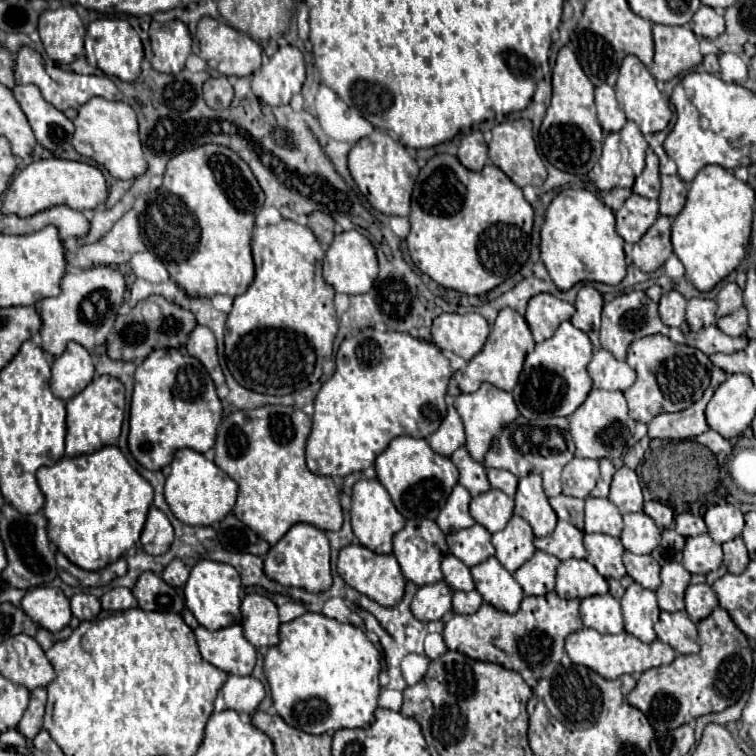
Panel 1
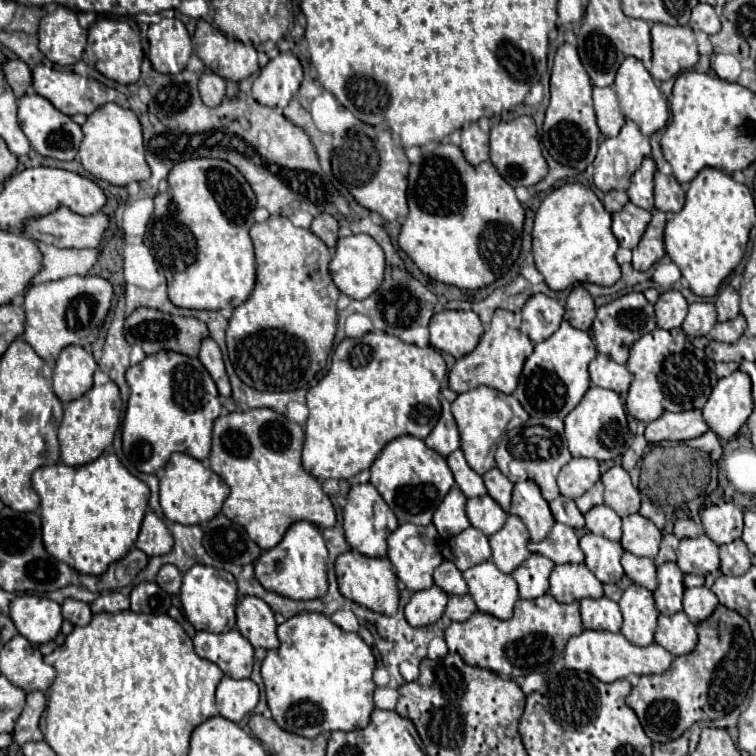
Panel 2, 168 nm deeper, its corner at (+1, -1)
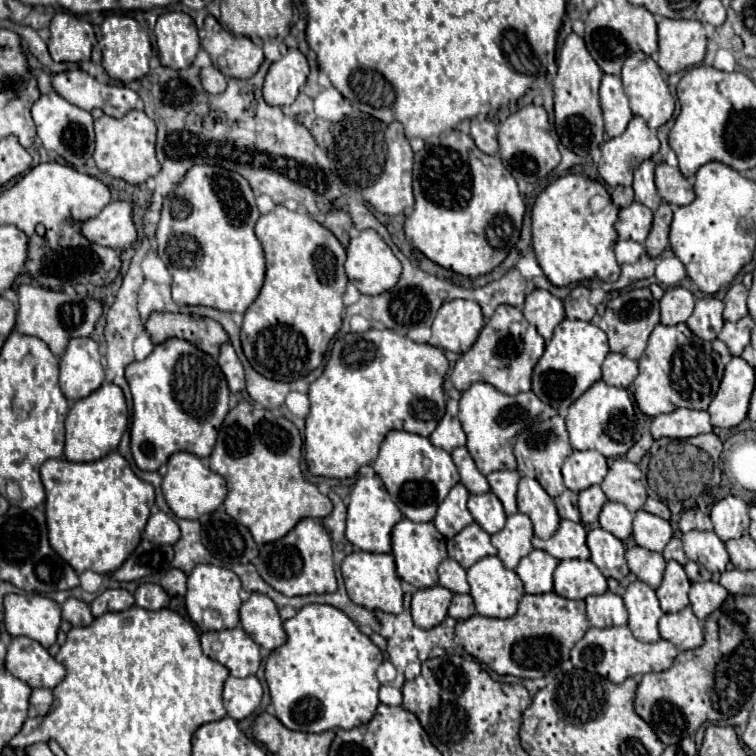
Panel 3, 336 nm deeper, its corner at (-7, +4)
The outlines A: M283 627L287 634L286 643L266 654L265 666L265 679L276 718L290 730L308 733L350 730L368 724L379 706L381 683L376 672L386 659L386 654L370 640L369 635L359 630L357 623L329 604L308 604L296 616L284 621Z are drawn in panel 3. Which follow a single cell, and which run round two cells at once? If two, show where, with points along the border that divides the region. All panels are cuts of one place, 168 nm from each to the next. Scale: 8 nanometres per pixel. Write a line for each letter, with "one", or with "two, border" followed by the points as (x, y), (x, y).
A: one

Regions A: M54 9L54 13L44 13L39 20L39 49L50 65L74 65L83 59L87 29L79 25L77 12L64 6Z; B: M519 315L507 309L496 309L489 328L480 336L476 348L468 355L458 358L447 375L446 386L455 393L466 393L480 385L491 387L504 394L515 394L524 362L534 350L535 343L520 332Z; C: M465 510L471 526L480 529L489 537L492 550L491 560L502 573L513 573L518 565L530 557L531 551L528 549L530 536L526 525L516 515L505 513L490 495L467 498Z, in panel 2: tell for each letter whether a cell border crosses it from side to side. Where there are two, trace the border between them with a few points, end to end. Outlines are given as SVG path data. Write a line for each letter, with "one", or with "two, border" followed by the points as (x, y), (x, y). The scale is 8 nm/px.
A: one
B: one
C: two, border (508, 514), (501, 527), (489, 538)

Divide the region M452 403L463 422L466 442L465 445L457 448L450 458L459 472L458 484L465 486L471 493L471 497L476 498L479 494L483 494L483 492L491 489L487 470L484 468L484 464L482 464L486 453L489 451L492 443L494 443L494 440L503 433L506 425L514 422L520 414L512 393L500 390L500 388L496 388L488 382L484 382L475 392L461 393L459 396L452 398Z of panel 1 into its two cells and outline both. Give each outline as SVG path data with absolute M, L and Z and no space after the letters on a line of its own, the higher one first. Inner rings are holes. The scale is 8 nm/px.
M484 382L475 392L461 393L459 396L452 398L452 403L461 417L465 429L465 449L468 449L473 460L481 463L483 463L483 459L494 440L503 433L506 425L514 422L520 416L512 393L500 390L500 388L496 388L488 382Z
M464 445L457 448L450 458L459 472L458 484L465 486L472 498L476 498L479 494L491 489L484 464L473 460Z

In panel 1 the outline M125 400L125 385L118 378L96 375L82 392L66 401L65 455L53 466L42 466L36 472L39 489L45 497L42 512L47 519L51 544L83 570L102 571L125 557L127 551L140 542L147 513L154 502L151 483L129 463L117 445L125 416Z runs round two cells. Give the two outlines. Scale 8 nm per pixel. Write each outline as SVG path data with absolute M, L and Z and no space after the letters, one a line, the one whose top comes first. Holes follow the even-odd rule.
M96 375L82 392L67 400L65 455L82 456L111 444L117 445L125 416L125 400L125 385L109 375Z
M111 444L82 456L64 455L53 466L42 466L36 480L45 505L42 512L47 519L48 537L53 548L59 549L72 564L88 571L102 571L111 563L126 556L127 551L140 542L147 513L154 502L151 483L129 463L119 446Z

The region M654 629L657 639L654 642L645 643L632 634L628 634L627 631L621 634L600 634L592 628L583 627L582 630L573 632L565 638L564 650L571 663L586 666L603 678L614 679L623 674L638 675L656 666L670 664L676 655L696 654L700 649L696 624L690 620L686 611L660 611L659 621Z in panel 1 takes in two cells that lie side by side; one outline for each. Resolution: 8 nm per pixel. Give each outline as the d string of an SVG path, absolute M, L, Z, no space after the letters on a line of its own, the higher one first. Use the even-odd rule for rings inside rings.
M660 611L654 629L657 639L669 644L676 655L696 654L700 649L696 624L690 620L686 611Z
M586 627L565 638L564 650L571 663L586 666L607 679L619 678L623 674L638 675L656 666L670 664L676 657L675 650L661 640L656 639L654 642L645 643L628 634L627 631L621 634L600 634Z

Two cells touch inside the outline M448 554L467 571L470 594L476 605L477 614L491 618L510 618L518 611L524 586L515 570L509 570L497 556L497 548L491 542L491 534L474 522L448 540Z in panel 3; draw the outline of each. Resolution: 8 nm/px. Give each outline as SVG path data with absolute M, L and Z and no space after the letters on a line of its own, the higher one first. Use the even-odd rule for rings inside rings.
M474 522L448 540L447 553L468 571L478 560L497 555L497 548L491 542L491 534Z
M486 556L475 562L467 571L470 594L476 605L477 614L491 618L510 618L518 611L520 599L524 596L524 586L515 570L509 570L502 560L495 556Z

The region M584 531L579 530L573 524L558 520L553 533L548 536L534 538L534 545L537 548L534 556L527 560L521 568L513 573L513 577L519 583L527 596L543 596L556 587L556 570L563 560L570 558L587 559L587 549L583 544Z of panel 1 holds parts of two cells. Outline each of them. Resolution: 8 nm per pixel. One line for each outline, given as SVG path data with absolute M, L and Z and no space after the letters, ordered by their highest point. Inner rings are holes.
M558 520L554 532L548 536L534 538L534 545L537 550L552 554L561 561L570 558L587 559L583 537L584 531L569 522Z
M537 550L532 558L513 573L527 596L543 596L556 587L556 570L561 560L552 554Z

